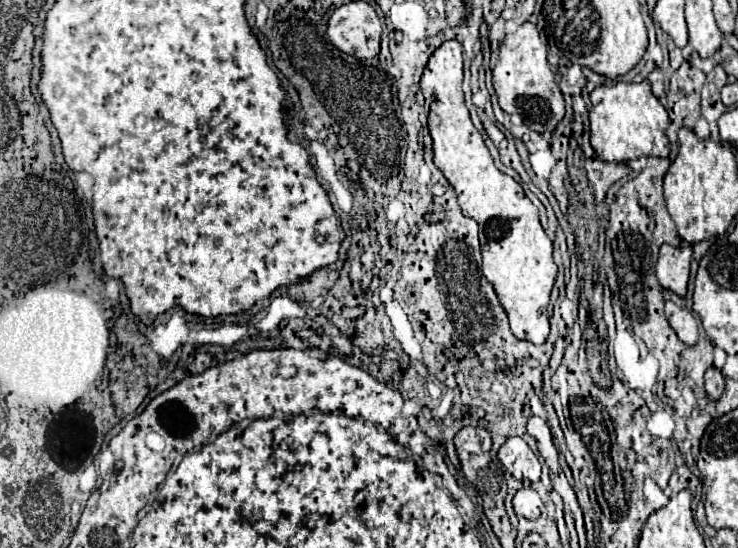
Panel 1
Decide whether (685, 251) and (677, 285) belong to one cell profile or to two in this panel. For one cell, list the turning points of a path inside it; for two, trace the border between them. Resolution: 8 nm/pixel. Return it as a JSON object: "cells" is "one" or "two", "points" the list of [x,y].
{"cells":"one","points":[[677,268]]}

